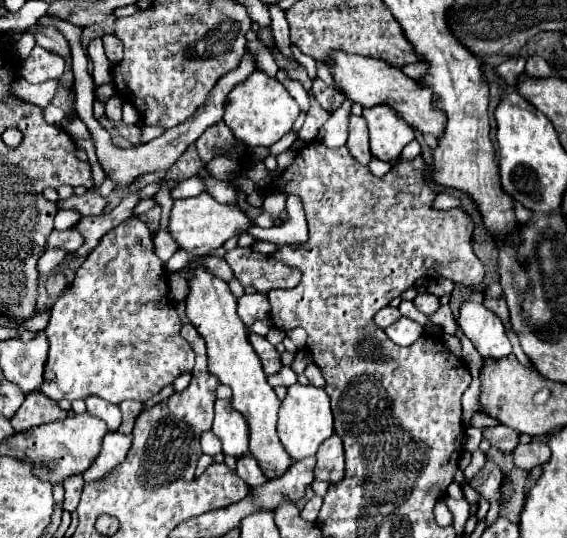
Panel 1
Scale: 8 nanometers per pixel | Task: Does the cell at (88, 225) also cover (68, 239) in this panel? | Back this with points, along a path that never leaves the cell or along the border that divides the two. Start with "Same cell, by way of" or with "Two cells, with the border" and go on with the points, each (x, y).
Two cells, with the border (73, 228), (73, 230), (77, 231), (77, 234), (81, 235), (81, 238), (84, 238), (82, 247), (80, 247), (76, 252)

